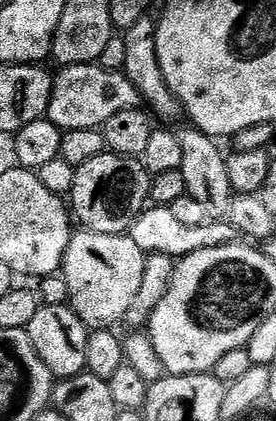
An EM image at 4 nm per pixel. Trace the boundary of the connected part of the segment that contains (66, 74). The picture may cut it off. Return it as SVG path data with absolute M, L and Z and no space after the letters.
M98 64L65 66L53 78L53 92L45 115L61 131L99 130L117 112L134 110L140 105L138 88L127 78L123 70L106 70Z

